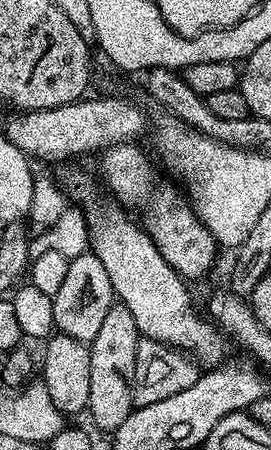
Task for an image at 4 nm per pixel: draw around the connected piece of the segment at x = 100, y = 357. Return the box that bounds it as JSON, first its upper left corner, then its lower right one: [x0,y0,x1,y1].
[86,304,141,432]

